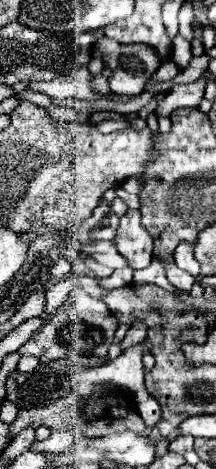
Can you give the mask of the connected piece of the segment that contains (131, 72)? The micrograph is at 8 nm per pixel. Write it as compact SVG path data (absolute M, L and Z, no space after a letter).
M104 39L104 53L96 47L92 55L104 59L104 63L112 69L108 85L118 95L138 95L162 63L156 61L156 53L152 53L146 45L120 45L118 49L118 43L110 39Z

